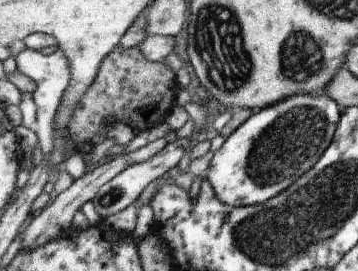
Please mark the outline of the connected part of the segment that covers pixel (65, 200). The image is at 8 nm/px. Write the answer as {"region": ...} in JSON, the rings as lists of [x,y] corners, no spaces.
{"region":[[[166,138],[156,139],[135,152],[116,155],[109,159],[108,162],[101,161],[101,163],[96,165],[91,173],[87,170],[82,177],[74,180],[72,185],[66,189],[66,191],[59,193],[58,196],[51,199],[51,201],[42,210],[30,217],[22,230],[24,237],[20,250],[35,248],[44,245],[51,239],[56,239],[56,237],[58,237],[62,232],[71,228],[72,219],[76,211],[81,209],[82,205],[84,205],[86,201],[92,200],[102,185],[104,185],[107,181],[110,181],[113,177],[116,177],[122,170],[155,156],[166,146]]]}

